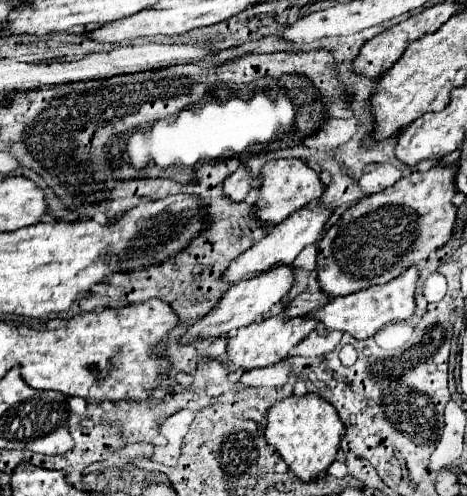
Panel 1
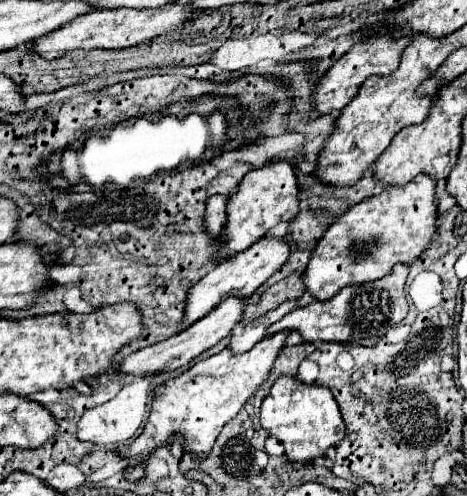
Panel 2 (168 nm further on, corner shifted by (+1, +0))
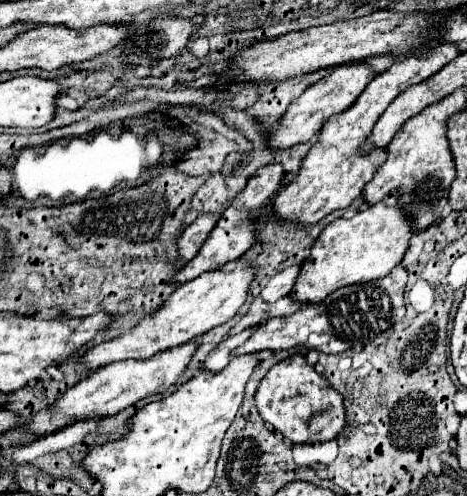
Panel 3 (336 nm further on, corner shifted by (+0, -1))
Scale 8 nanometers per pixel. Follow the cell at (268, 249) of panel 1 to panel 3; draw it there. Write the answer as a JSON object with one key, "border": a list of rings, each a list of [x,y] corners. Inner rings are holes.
{"border":[[[239,259],[231,261],[229,267],[223,267],[223,269],[211,271],[211,273],[203,273],[197,279],[179,285],[175,289],[175,293],[167,301],[163,301],[155,313],[145,315],[133,329],[123,331],[121,335],[117,335],[111,341],[91,347],[79,361],[87,369],[99,369],[113,361],[149,359],[149,357],[153,357],[161,351],[167,351],[171,347],[185,345],[185,343],[193,341],[195,337],[211,331],[213,327],[227,323],[239,311],[239,307],[245,303],[245,297],[247,297],[253,277],[255,277],[255,271],[251,271],[251,267],[247,267]]]}

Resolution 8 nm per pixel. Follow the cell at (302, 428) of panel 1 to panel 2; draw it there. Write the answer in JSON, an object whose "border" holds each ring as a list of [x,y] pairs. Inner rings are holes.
{"border":[[[280,378],[270,394],[262,402],[260,412],[262,428],[284,444],[284,454],[294,464],[308,464],[326,450],[338,444],[346,434],[346,424],[340,416],[340,408],[328,388],[316,384],[302,384],[296,378]]]}

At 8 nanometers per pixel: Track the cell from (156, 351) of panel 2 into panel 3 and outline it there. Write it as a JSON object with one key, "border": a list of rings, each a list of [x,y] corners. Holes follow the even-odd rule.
{"border":[[[195,341],[185,343],[183,347],[173,347],[173,351],[161,351],[159,355],[153,355],[151,359],[145,359],[145,361],[127,359],[127,361],[105,365],[99,371],[85,377],[83,381],[79,381],[75,387],[67,389],[51,407],[35,413],[23,425],[23,429],[35,437],[45,437],[45,435],[63,431],[69,425],[75,425],[77,421],[117,415],[119,411],[135,405],[137,401],[149,395],[159,395],[167,387],[171,387],[179,379],[179,375],[187,369],[193,351],[195,351]]]}

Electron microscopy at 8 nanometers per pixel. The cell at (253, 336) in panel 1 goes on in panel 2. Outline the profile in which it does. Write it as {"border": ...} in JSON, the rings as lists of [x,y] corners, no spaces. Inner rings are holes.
{"border":[[[282,330],[274,336],[262,338],[252,350],[234,354],[230,348],[224,348],[222,352],[196,362],[192,368],[188,368],[178,378],[168,380],[164,386],[156,390],[150,418],[146,422],[144,432],[128,446],[122,446],[120,452],[124,458],[130,460],[130,480],[140,480],[144,476],[142,462],[144,458],[158,446],[162,446],[172,434],[180,434],[184,440],[184,450],[206,456],[212,450],[212,444],[216,436],[220,434],[222,426],[232,420],[240,408],[246,404],[246,400],[266,382],[280,350],[284,348],[290,332]]]}

